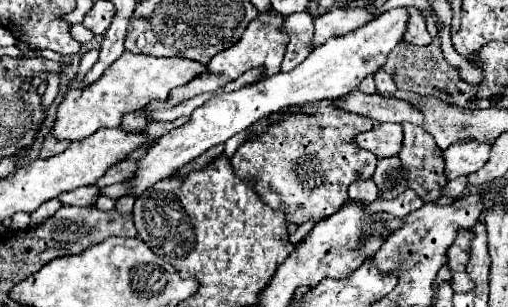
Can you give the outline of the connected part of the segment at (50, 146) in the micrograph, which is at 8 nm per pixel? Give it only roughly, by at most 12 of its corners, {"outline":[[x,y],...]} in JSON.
{"outline":[[47,135],[41,147],[41,159],[63,153],[69,141],[57,141]]}

